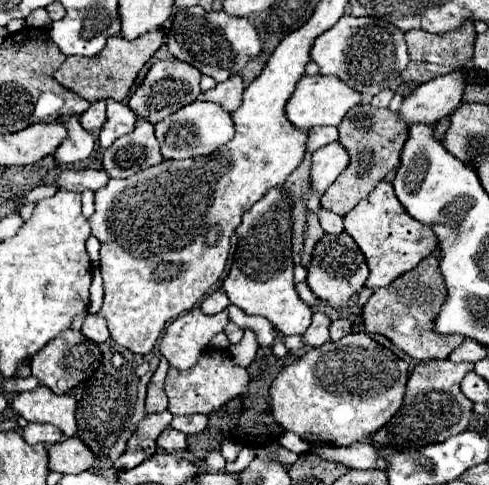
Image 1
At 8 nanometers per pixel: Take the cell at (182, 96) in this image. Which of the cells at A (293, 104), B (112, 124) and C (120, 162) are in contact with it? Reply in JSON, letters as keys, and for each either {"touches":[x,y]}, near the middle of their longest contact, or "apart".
{"A":"apart","B":{"touches":[132,110]},"C":{"touches":[147,120]}}

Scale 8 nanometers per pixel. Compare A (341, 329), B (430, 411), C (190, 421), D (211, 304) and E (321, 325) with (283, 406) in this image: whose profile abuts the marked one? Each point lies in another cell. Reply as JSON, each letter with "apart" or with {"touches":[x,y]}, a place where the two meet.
{"A":{"touches":[341,337]},"B":{"touches":[395,412]},"C":"apart","D":"apart","E":{"touches":[321,344]}}

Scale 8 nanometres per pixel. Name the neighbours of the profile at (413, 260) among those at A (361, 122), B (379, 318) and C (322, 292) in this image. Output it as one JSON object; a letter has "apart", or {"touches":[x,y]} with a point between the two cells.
{"A":{"touches":[362,199]},"B":{"touches":[405,272]},"C":{"touches":[361,253]}}

